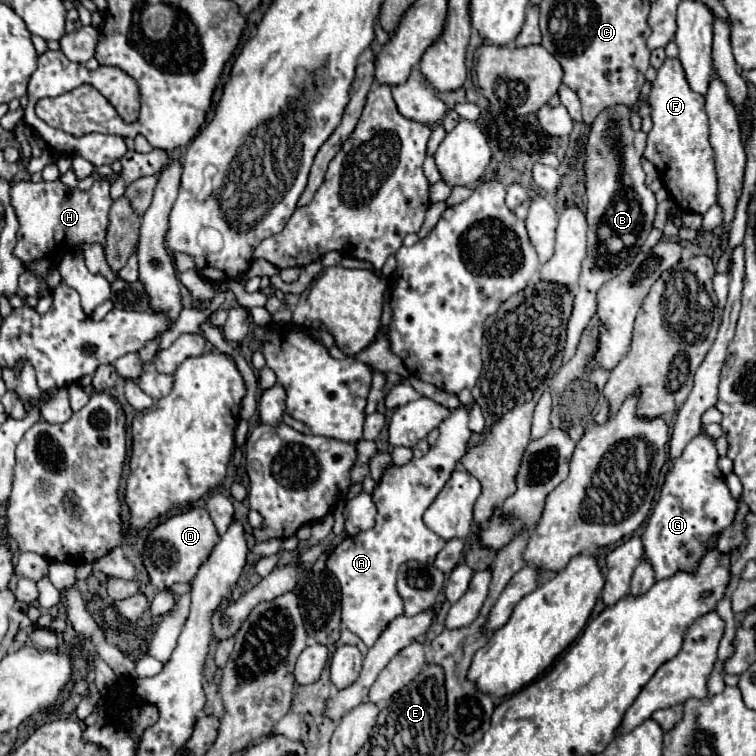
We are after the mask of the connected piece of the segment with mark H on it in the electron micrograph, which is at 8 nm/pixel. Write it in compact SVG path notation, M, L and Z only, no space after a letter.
M98 178L94 186L86 192L78 188L70 188L62 184L62 180L54 182L16 182L10 190L12 206L16 210L20 232L18 244L14 248L14 256L24 262L24 268L40 278L42 288L40 296L50 296L50 288L46 284L46 274L52 268L58 268L64 254L78 252L84 244L100 244L106 246L106 232L108 232L108 212L112 206L110 198L110 182L106 178Z

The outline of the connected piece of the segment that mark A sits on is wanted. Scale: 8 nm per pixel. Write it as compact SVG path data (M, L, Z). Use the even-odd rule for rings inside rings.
M462 406L450 410L450 418L444 420L438 430L440 438L426 456L418 460L414 458L404 466L386 466L378 486L372 492L372 500L376 504L376 524L366 532L344 538L326 560L326 568L340 582L342 624L360 636L366 646L372 646L388 622L404 612L402 598L396 590L398 568L410 560L432 564L436 554L446 544L444 538L434 534L424 524L422 516L458 468L460 458L466 454L466 442L472 434L468 428L468 412Z

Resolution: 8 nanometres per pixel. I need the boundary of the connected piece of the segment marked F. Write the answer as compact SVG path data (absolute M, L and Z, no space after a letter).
M666 58L658 68L658 76L652 82L648 106L652 110L652 130L648 132L644 158L652 162L664 176L664 188L682 212L706 214L708 208L718 200L716 158L708 142L704 96L690 88L678 58Z

